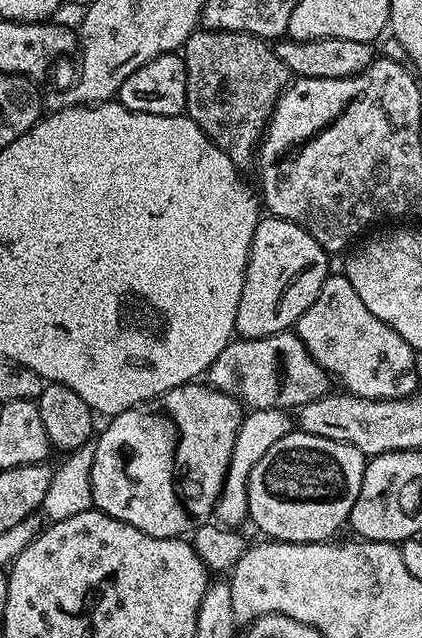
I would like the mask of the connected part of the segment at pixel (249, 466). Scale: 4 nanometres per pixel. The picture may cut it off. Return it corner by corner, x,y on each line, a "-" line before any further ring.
253,409
240,420
237,439
233,443
233,455
229,459
227,478
215,505
214,520
224,527
239,527
248,520
247,508
249,507
249,475
257,463
261,463
261,455
277,443
286,433
292,432
293,417
285,409

